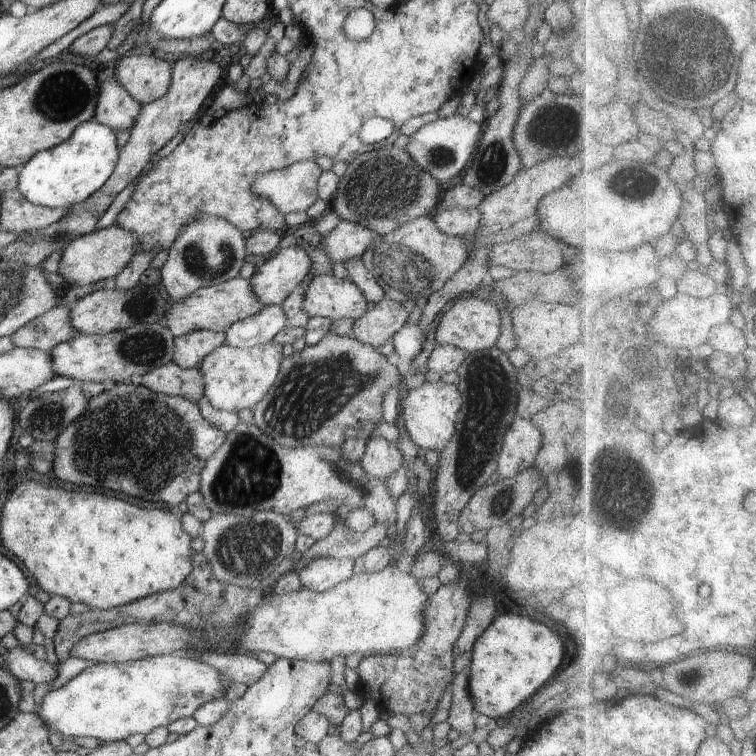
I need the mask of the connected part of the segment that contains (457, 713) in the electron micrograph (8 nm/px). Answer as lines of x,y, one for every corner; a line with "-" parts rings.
464,673
455,674
452,685
452,702
447,722
451,728
464,733
473,734
476,725
475,716
479,712
474,708
469,691
469,678

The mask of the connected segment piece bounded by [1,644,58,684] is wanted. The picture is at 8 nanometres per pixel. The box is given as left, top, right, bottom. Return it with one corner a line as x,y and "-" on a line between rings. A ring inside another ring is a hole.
20,644
1,655
10,671
19,681
31,680
34,684
53,682
58,671
47,660
37,659
27,650
21,650

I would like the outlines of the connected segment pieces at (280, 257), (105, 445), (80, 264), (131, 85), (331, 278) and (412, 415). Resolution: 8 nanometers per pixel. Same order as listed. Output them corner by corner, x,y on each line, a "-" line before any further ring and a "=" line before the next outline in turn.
300,246
283,248
270,259
257,266
254,276
249,278
255,297
265,305
280,305
281,302
304,280
309,273
311,261
=
122,382
92,397
81,416
55,438
55,460
50,472
62,482
116,492
122,490
126,496
164,502
176,510
189,494
199,492
202,467
222,446
225,437
221,428
202,416
197,402
155,393
144,385
=
109,225
68,242
58,261
57,273
67,280
69,286
90,286
100,280
114,278
126,268
132,255
138,252
137,246
138,241
131,232
116,225
=
131,52
116,60
116,80
135,98
145,105
159,98
169,89
172,66
152,55
=
323,273
313,278
303,296
303,309
310,317
326,317
329,319
352,319
360,318
370,308
367,298
362,291
348,279
341,279
332,273
=
426,380
417,388
410,389
401,400
400,426
420,448
441,451
452,438
455,431
457,414
462,406
462,399
457,385

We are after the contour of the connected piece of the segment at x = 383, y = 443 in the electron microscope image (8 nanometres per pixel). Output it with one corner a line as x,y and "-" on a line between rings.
370,436
360,464
370,476
386,480
405,463
403,454
395,442

